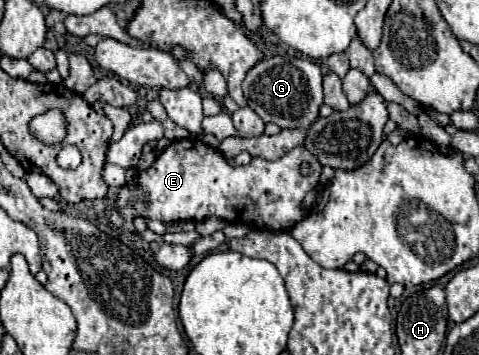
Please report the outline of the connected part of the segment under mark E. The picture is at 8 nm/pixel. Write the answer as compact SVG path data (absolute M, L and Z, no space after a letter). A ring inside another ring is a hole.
M186 138L186 140L174 140L170 142L162 154L156 156L154 164L148 170L142 170L132 186L122 186L118 196L116 196L116 208L120 216L128 222L134 222L134 218L150 218L150 220L160 220L160 222L184 222L184 220L194 220L202 222L210 216L224 218L230 224L244 224L256 230L290 230L296 222L302 220L302 198L308 190L314 190L320 178L322 166L318 160L306 150L306 148L294 148L280 160L264 160L264 158L252 158L250 164L246 166L230 166L230 162L212 146L204 144L202 140L196 138ZM308 162L312 172L304 176L300 172L302 164Z

